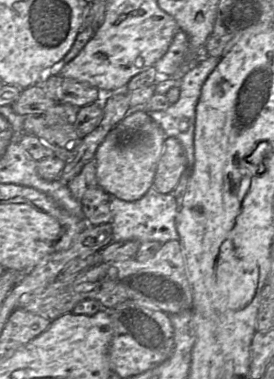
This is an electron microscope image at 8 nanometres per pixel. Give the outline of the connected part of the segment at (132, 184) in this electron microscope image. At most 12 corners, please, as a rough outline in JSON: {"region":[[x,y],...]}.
{"region":[[153,120],[115,127],[95,153],[98,186],[124,201],[153,185],[165,139]]}

